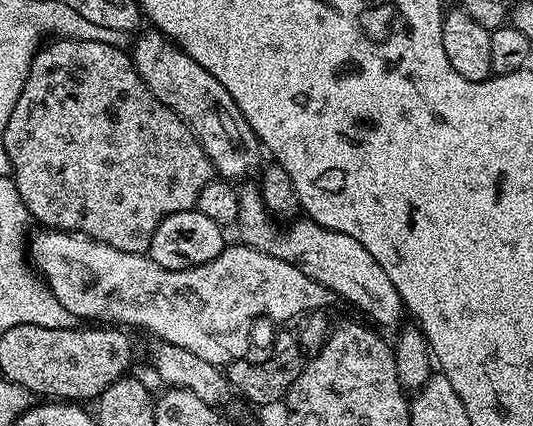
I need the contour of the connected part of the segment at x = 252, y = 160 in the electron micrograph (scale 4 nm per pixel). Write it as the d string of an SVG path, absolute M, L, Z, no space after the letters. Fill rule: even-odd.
M154 27L148 30L148 33L140 32L136 41L134 38L129 56L149 91L153 91L157 100L165 103L169 111L176 113L190 127L191 134L197 143L201 143L205 155L209 155L211 166L220 178L239 183L256 168L255 173L261 165L259 139L249 127L245 115L241 115L237 103L233 103L229 91L225 91L205 67L193 63L193 59L189 59L189 55L178 49L164 33Z

